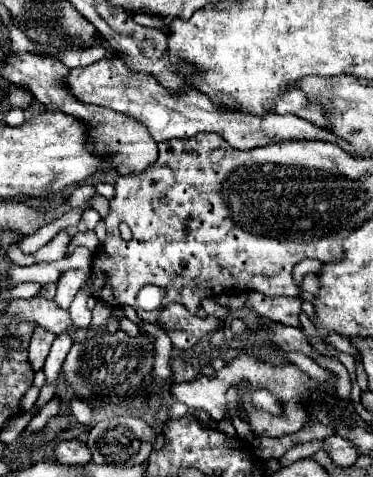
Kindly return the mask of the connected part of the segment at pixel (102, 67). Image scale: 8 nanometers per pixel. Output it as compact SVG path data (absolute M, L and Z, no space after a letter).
M120 56L98 60L84 68L72 68L70 74L64 78L64 84L72 94L84 104L96 104L110 108L114 112L126 114L142 122L156 142L168 142L172 138L192 138L200 132L216 132L222 136L232 148L238 150L252 150L258 146L266 146L272 142L284 140L322 140L340 146L346 152L354 152L348 142L338 138L332 130L320 130L302 118L292 114L268 114L268 116L248 116L240 112L218 110L210 98L200 94L198 90L178 90L172 92L164 88L152 74L136 72Z

